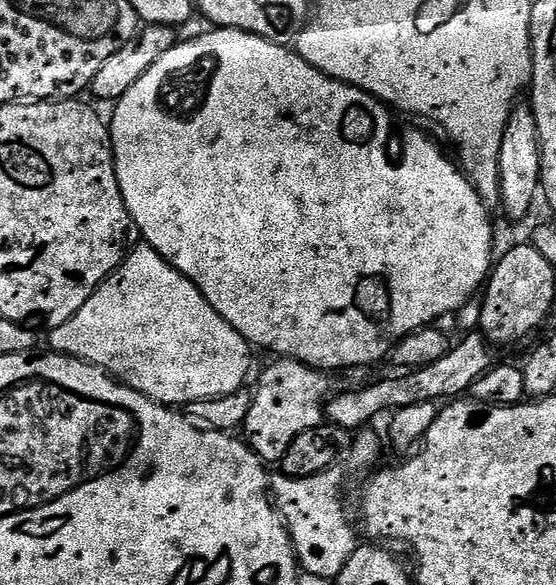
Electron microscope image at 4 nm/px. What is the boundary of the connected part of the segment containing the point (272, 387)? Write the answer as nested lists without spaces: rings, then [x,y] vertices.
[[[279,358],[276,361],[272,368],[264,370],[263,377],[259,380],[259,389],[254,389],[251,409],[242,426],[242,431],[247,432],[246,444],[264,462],[279,462],[299,435],[318,429],[319,423],[324,423],[323,403],[330,393],[326,373],[310,368],[299,360]]]

